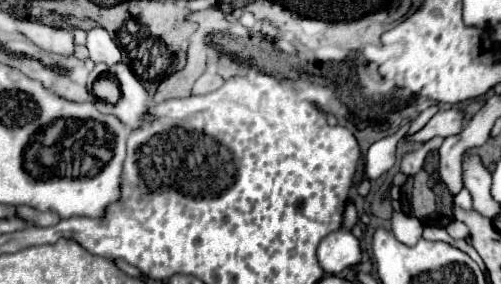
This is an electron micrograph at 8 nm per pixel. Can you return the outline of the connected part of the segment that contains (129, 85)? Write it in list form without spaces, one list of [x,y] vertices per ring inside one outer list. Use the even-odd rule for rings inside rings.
[[[116,63],[116,65],[110,65],[106,71],[118,79],[122,97],[114,105],[106,101],[96,101],[98,109],[102,113],[116,115],[128,127],[140,127],[142,123],[148,123],[150,115],[146,113],[146,101],[150,99],[150,95],[140,85],[140,81],[132,75],[130,67],[126,63]]]

